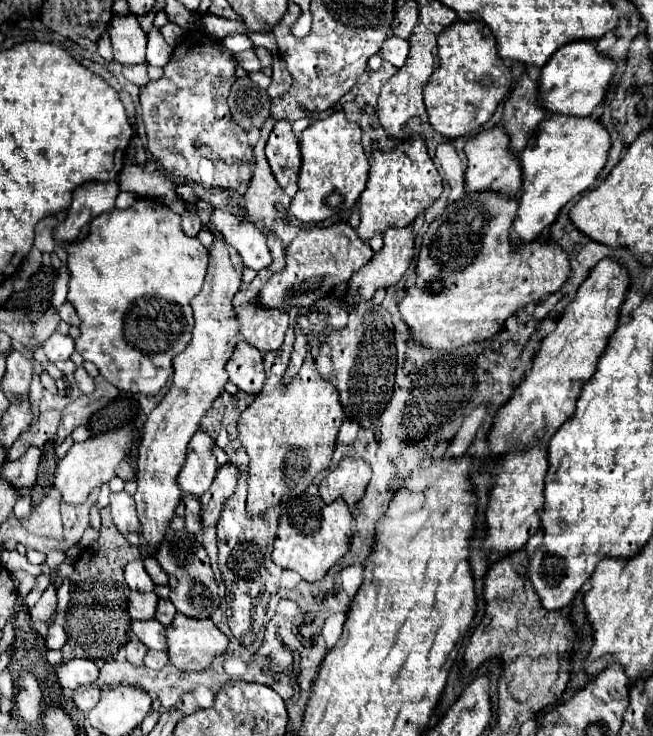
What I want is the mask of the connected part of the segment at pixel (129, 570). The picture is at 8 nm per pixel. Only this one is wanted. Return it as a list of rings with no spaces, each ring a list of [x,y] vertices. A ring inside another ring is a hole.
[[[143,559],[127,563],[127,567],[125,567],[125,581],[127,581],[127,585],[133,591],[141,591],[141,593],[153,591],[153,587],[155,587],[155,583],[151,581],[149,573],[143,567]]]

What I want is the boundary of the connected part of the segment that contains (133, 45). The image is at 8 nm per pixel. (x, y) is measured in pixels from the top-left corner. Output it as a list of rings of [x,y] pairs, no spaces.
[[[111,15],[109,21],[109,39],[113,45],[115,61],[123,65],[137,65],[145,63],[145,47],[147,47],[147,35],[139,27],[139,21],[135,15]]]

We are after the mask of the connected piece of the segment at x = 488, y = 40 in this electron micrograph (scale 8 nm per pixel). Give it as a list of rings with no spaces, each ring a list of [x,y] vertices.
[[[455,21],[439,33],[437,47],[439,67],[429,77],[429,83],[423,89],[423,99],[429,125],[437,133],[449,139],[457,139],[479,129],[493,117],[497,105],[509,95],[513,79],[509,67],[497,55],[491,29],[483,21]]]

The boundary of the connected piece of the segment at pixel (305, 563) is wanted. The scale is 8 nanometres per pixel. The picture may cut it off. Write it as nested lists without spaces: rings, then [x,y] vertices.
[[[301,495],[291,497],[281,515],[279,515],[279,529],[275,537],[275,549],[273,549],[273,563],[283,569],[297,571],[305,581],[317,583],[321,581],[327,571],[349,553],[351,545],[351,521],[353,515],[349,513],[349,507],[341,501],[323,503],[319,495]]]

